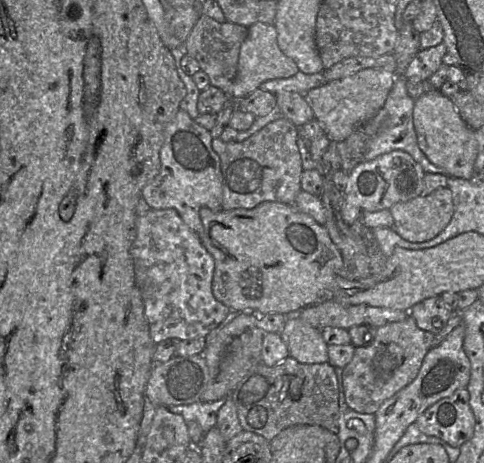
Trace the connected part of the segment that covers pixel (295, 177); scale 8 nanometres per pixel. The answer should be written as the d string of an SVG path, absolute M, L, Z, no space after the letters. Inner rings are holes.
M283 117L242 142L213 138L212 148L219 156L222 173L222 209L252 209L267 201L290 205L301 191L303 169L298 136L299 128Z

